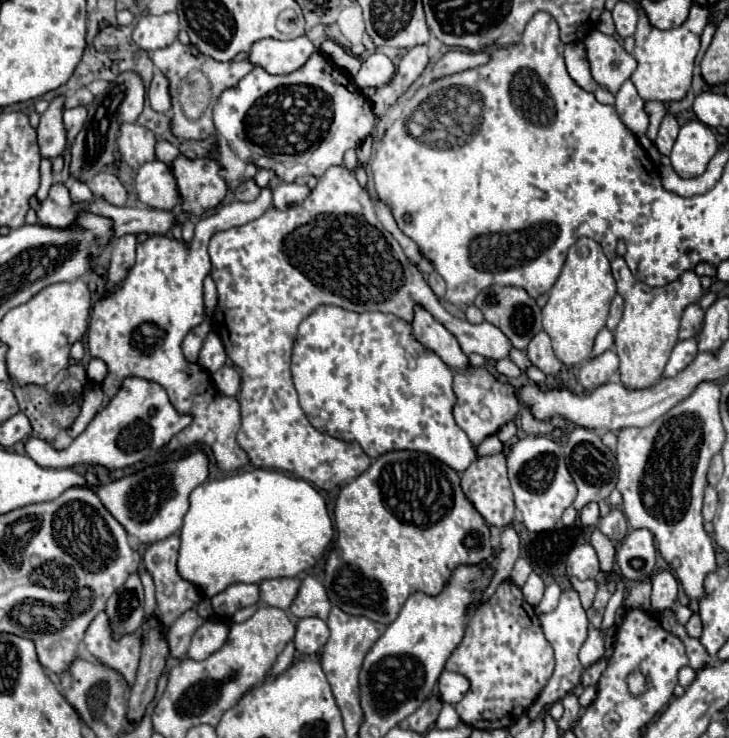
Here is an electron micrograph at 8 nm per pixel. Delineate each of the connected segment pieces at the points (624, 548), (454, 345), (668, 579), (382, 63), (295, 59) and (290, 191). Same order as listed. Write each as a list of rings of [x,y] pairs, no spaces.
[[[647,529],[631,531],[617,549],[617,567],[621,573],[621,583],[645,579],[655,567],[655,539]]]
[[[415,307],[413,335],[423,347],[437,353],[447,367],[463,371],[469,369],[469,357],[461,351],[457,339],[441,323],[435,323],[435,319],[431,319],[423,307]]]
[[[659,571],[653,577],[653,593],[651,593],[651,607],[655,611],[669,609],[677,601],[679,583],[671,571]]]
[[[371,53],[363,59],[361,69],[355,77],[355,83],[359,85],[359,89],[367,89],[367,87],[377,89],[383,83],[387,83],[393,73],[395,73],[395,67],[387,55]]]
[[[305,35],[291,41],[261,39],[253,45],[249,53],[249,61],[253,65],[263,67],[267,73],[287,75],[303,67],[315,51],[317,51],[315,45]]]
[[[279,183],[273,189],[273,207],[279,209],[279,211],[285,211],[291,205],[303,203],[303,199],[307,199],[309,193],[311,193],[311,189],[307,185],[299,185],[299,183]]]

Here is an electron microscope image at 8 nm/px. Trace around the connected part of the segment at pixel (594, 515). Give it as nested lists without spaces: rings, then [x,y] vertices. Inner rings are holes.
[[[587,503],[587,505],[579,511],[579,519],[581,519],[583,525],[597,527],[597,523],[599,523],[599,507],[597,507],[597,503]]]

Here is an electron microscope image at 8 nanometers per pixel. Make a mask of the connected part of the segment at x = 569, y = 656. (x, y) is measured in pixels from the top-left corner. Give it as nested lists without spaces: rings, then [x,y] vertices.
[[[567,589],[567,591],[561,593],[561,601],[559,601],[559,607],[555,611],[551,611],[551,613],[539,613],[539,621],[541,621],[541,629],[543,629],[545,639],[551,643],[551,647],[555,651],[555,671],[553,671],[551,679],[547,681],[545,689],[541,691],[541,695],[537,697],[537,701],[529,707],[527,713],[529,713],[531,719],[539,717],[545,711],[545,707],[549,707],[551,703],[563,699],[569,691],[573,691],[575,685],[579,685],[581,675],[585,671],[585,667],[579,661],[579,649],[585,643],[587,633],[589,633],[585,609],[581,607],[579,595],[575,595],[573,589]]]

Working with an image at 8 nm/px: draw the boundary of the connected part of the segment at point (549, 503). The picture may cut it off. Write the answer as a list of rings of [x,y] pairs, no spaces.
[[[527,435],[513,445],[507,457],[507,471],[511,489],[515,495],[515,507],[523,515],[523,523],[529,531],[549,531],[557,525],[563,511],[575,499],[575,483],[567,471],[561,447],[543,435]]]

